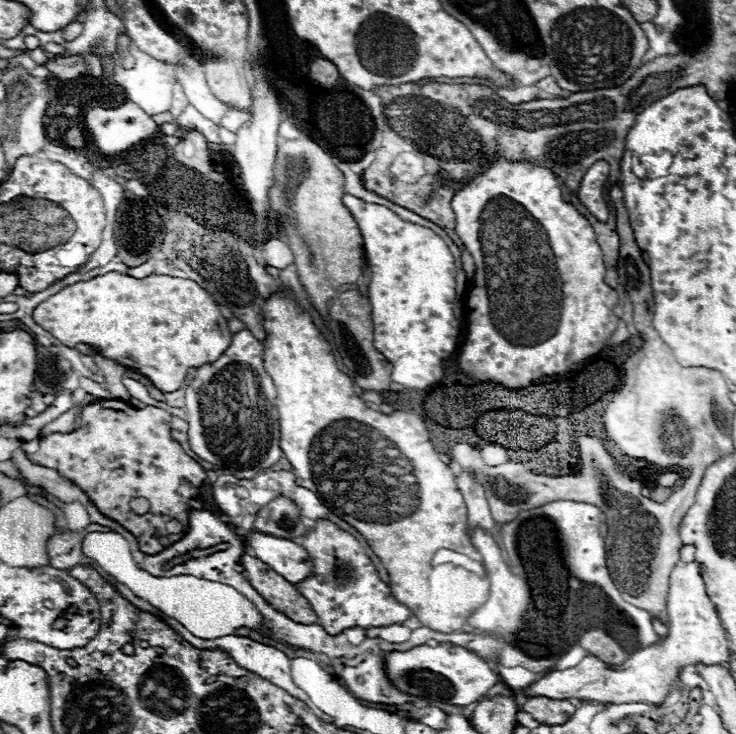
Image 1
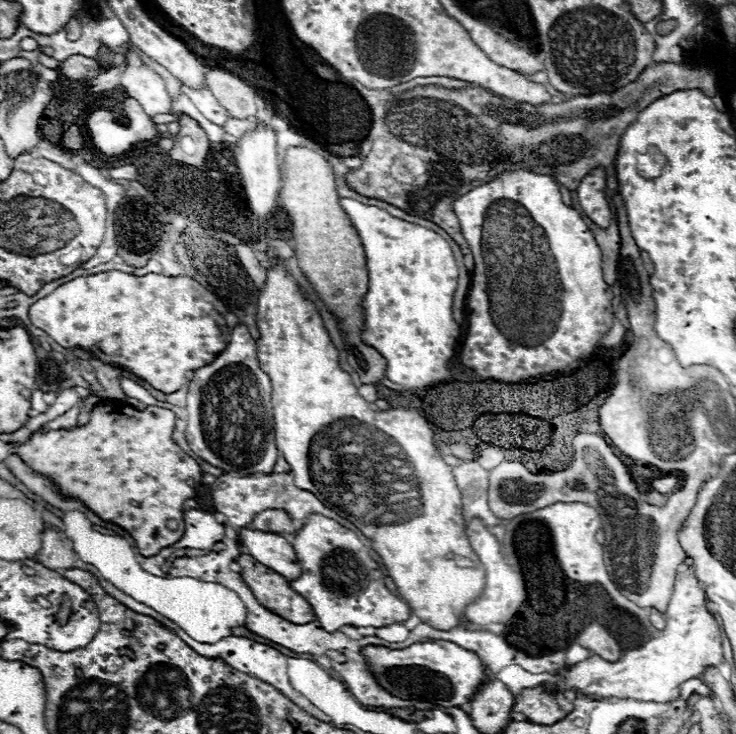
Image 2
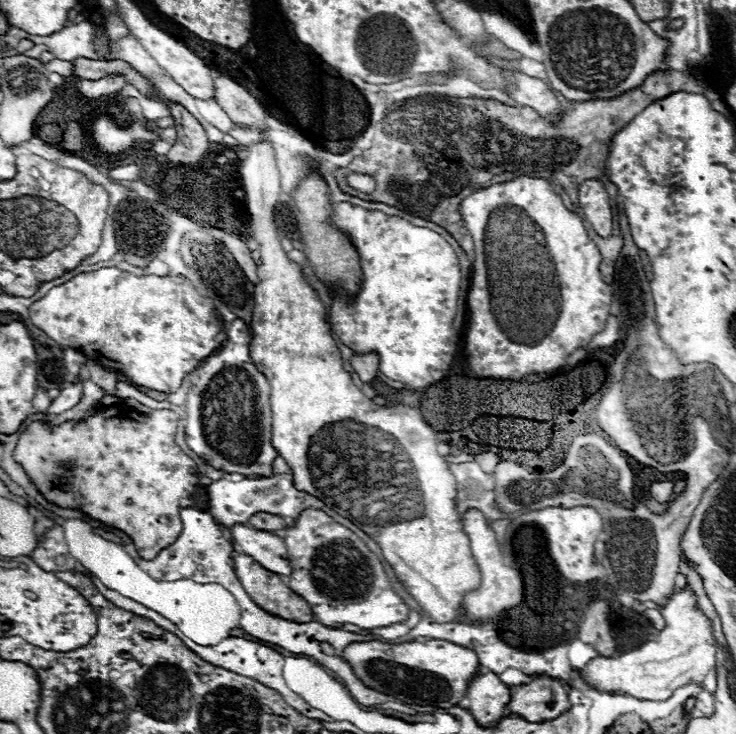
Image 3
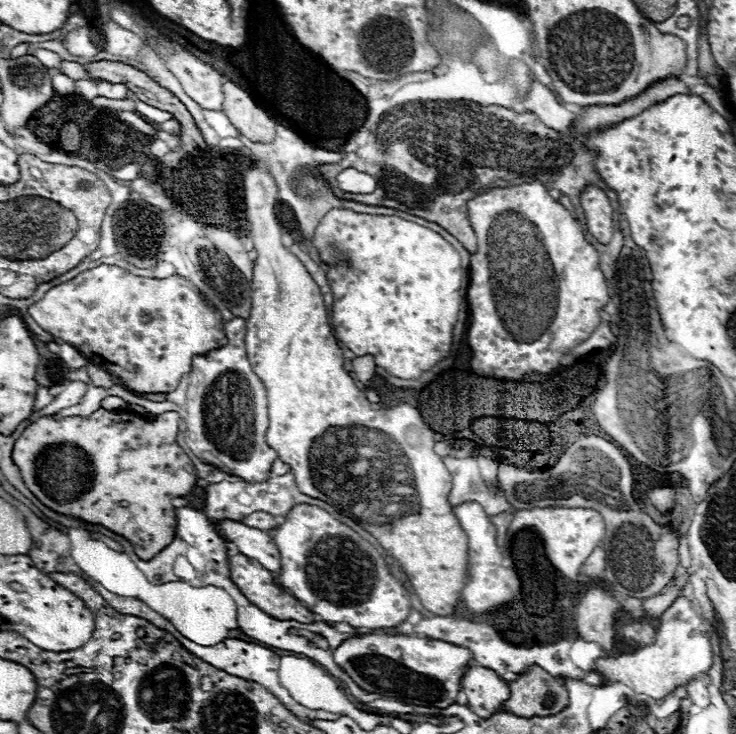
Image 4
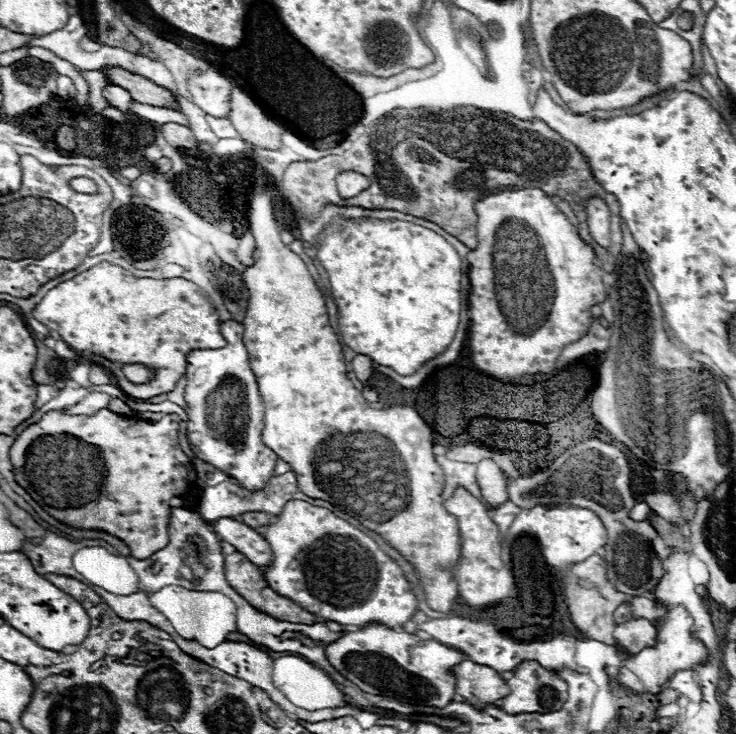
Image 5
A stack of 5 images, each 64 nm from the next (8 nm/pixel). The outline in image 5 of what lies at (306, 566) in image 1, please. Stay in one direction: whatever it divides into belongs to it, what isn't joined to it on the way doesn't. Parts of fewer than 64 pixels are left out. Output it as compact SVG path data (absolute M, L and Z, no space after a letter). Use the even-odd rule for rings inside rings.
M218 518L212 522L212 530L224 542L230 542L240 554L244 554L252 564L266 566L272 560L272 552L268 550L268 542L264 542L262 534L252 530L250 526L234 520L234 518Z

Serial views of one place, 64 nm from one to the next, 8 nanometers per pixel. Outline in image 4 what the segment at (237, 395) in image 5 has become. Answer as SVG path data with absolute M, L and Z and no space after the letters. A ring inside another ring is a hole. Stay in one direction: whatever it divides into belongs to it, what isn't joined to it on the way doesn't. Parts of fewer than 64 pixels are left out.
M242 318L226 322L224 334L228 338L226 346L192 358L183 406L188 412L186 444L200 460L226 474L238 476L244 482L266 482L270 478L272 462L278 458L278 454L266 444L266 390L262 380L252 372L246 356L246 322Z

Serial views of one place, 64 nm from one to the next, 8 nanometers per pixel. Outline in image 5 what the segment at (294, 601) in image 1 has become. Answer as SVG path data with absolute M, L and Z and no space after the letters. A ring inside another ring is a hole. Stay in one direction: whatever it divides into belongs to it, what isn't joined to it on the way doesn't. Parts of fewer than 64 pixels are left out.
M234 552L224 556L224 574L228 584L248 600L256 610L274 616L276 620L294 622L294 624L314 624L316 616L300 608L296 602L276 594L264 580L262 570L248 562L244 554Z

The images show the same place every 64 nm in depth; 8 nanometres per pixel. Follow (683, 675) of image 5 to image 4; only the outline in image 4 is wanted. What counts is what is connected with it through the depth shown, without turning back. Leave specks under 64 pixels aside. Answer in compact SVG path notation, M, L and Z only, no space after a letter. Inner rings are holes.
M692 680L692 682L684 684L682 688L686 690L688 698L690 698L694 704L698 704L698 702L704 702L704 700L706 700L706 696L708 696L708 692L706 692L706 686L702 684L702 680Z

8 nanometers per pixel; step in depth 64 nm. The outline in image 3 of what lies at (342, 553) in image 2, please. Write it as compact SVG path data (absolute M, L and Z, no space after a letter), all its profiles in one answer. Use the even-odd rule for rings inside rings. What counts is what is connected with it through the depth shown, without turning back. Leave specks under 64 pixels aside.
M316 508L302 510L294 526L284 528L282 540L292 568L286 584L308 602L324 626L356 624L360 628L378 628L400 624L408 618L410 610L392 590L378 556L352 530L338 524L326 512Z

